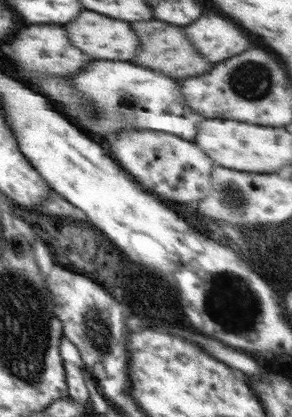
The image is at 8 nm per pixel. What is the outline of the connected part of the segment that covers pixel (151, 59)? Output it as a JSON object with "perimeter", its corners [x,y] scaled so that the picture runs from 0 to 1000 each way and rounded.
{"perimeter":[[[524,48],[524,53],[462,53],[455,62],[469,62],[469,82],[483,82],[483,101],[490,101],[490,115],[469,134],[469,153],[483,158],[510,158],[524,168],[545,168],[558,177],[579,177],[613,192],[613,187],[634,187],[634,182],[682,182],[682,177],[702,177],[729,163],[723,149],[709,149],[668,115],[661,106],[647,101],[647,91],[634,86],[634,72],[620,62],[592,62],[592,58],[572,58],[572,53],[551,53],[551,48]]]}

